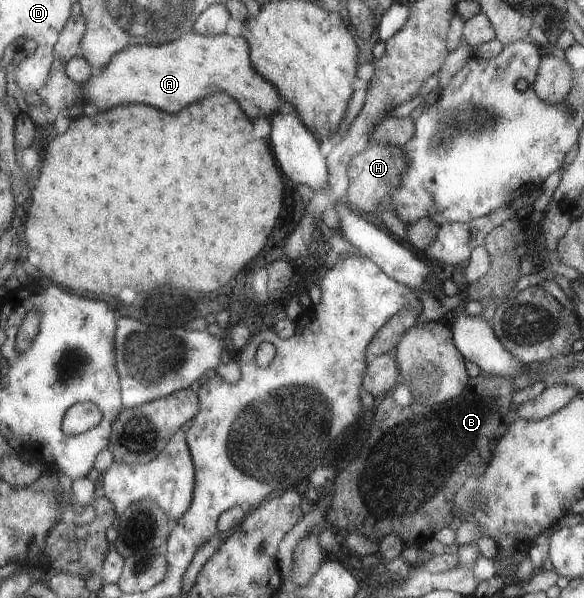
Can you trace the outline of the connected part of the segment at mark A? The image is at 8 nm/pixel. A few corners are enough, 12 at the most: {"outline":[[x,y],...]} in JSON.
{"outline":[[191,31],[138,44],[81,84],[99,109],[177,113],[213,93],[249,117],[281,95],[248,42]]}

